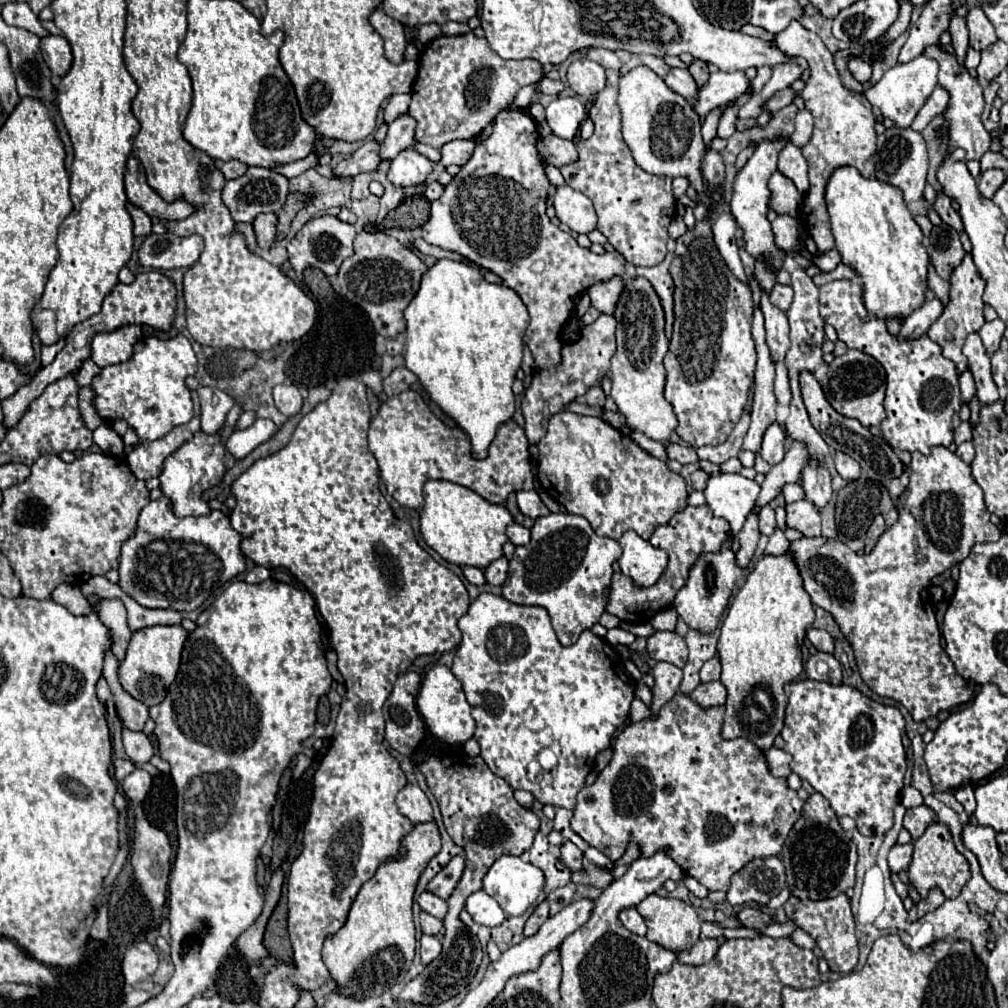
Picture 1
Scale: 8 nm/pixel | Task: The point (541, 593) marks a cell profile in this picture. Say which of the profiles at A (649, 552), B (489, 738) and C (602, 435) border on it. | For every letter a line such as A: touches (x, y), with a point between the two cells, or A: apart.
A: touches (621, 550)
B: touches (549, 620)
C: touches (591, 526)

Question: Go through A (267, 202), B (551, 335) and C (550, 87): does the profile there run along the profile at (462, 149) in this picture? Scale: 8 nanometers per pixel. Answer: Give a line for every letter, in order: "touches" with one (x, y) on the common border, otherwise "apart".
A: apart
B: touches (469, 157)
C: apart

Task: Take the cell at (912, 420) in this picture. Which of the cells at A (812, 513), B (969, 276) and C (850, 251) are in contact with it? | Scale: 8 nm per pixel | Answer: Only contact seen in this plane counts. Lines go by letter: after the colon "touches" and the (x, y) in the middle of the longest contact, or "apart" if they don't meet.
A: apart
B: touches (943, 353)
C: touches (863, 303)

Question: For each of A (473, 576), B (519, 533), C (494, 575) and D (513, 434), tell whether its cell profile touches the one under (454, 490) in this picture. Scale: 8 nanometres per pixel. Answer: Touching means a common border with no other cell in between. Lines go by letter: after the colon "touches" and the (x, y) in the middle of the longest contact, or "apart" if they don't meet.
A: touches (473, 566)
B: touches (505, 530)
C: touches (491, 561)
D: touches (461, 486)

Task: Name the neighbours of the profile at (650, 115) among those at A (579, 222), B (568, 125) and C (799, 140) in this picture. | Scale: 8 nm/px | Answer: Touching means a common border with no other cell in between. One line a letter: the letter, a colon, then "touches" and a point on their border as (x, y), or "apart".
A: apart
B: apart
C: apart

